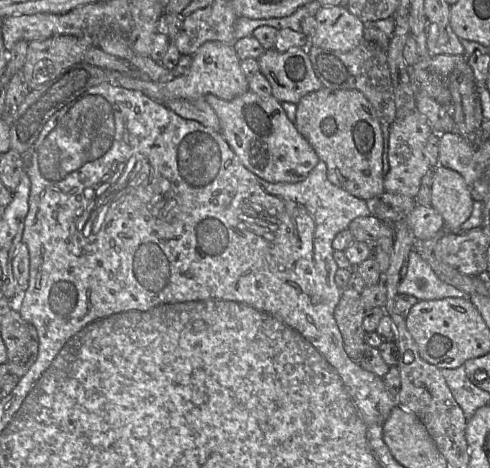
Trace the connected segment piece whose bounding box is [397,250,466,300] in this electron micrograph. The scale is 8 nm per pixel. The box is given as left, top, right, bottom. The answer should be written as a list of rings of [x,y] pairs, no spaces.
[[[414,250],[408,254],[406,273],[398,284],[397,292],[413,296],[418,300],[464,298],[466,296],[463,291],[442,282]]]

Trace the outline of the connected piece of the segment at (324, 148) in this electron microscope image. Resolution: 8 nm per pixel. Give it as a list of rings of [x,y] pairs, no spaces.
[[[322,87],[303,96],[296,106],[294,125],[326,163],[332,184],[366,201],[385,192],[382,123],[360,91]]]

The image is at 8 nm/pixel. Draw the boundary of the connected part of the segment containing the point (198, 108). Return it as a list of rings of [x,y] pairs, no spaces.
[[[204,98],[173,99],[165,103],[165,105],[184,119],[195,120],[208,128],[220,132],[219,118]]]

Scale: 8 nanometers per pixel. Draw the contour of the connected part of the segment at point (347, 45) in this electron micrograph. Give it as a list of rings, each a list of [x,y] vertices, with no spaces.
[[[321,6],[314,15],[316,26],[309,45],[348,52],[363,40],[364,23],[345,6]]]

